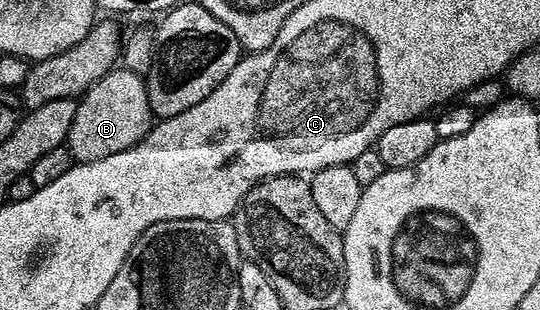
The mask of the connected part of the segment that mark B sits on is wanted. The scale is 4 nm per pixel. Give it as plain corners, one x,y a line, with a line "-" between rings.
113,69
100,77
77,100
76,117
64,144
71,160
79,163
100,161
112,153
124,153
141,141
152,126
148,89
143,76
125,69

